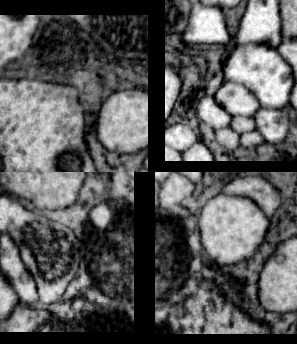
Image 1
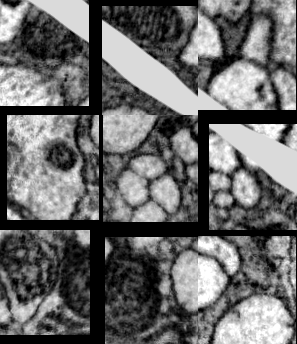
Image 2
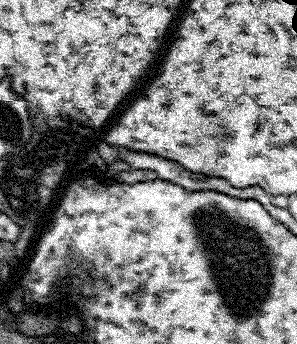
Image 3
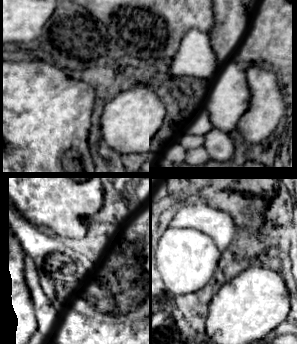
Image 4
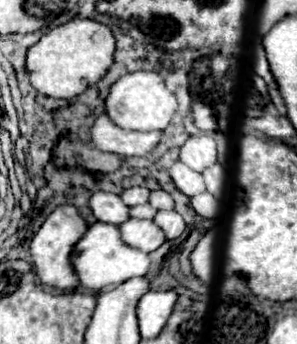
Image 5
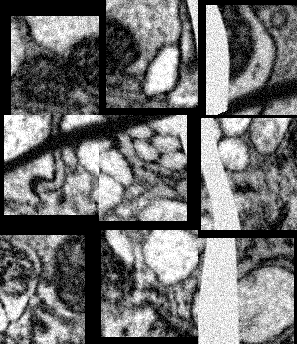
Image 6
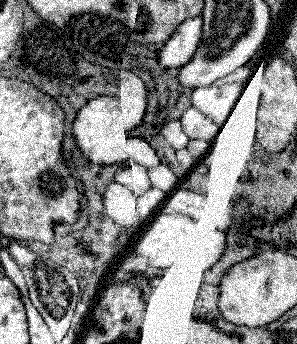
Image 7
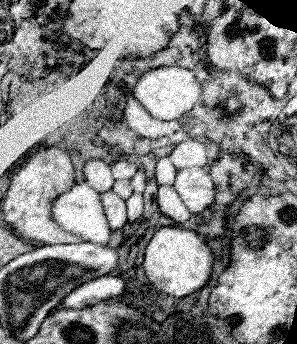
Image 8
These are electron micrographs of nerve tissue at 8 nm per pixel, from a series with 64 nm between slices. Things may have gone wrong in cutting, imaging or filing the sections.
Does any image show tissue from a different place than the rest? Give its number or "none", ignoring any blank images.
3

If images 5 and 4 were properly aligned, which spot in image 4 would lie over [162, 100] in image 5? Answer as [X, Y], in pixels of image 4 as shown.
[160, 261]

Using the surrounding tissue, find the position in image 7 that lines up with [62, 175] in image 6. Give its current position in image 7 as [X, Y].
[90, 220]

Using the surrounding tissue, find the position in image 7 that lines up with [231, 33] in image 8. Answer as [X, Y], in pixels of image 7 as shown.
[122, 317]

